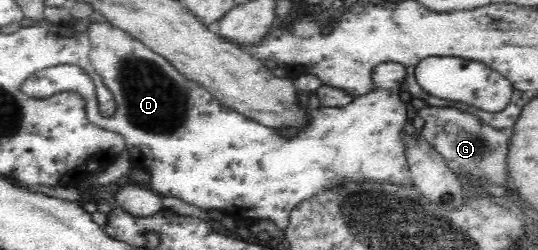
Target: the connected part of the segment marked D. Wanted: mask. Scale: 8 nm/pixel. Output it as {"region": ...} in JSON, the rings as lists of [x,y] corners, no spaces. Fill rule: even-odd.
{"region":[[[108,21],[91,22],[84,34],[90,40],[91,65],[116,102],[116,110],[111,117],[100,114],[95,84],[80,67],[58,65],[38,71],[26,79],[21,91],[34,99],[47,99],[64,91],[80,97],[87,122],[124,136],[125,149],[133,157],[133,166],[148,172],[150,185],[147,187],[160,196],[175,197],[196,209],[222,209],[240,224],[252,223],[253,219],[270,220],[284,230],[288,225],[288,215],[300,201],[329,189],[333,184],[340,184],[344,179],[381,179],[394,184],[412,181],[402,148],[402,131],[408,121],[408,107],[400,99],[408,75],[400,63],[377,64],[371,72],[371,89],[364,96],[353,98],[342,108],[321,106],[309,110],[314,118],[312,127],[306,129],[306,133],[302,131],[287,139],[243,117],[234,109],[224,107],[198,83],[181,75],[162,55]]]}

